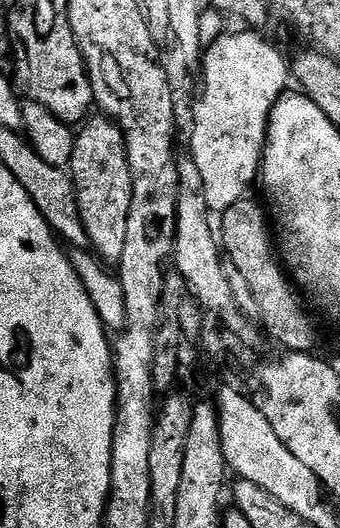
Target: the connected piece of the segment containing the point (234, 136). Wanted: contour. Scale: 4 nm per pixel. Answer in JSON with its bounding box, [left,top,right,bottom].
[189,29,291,213]

